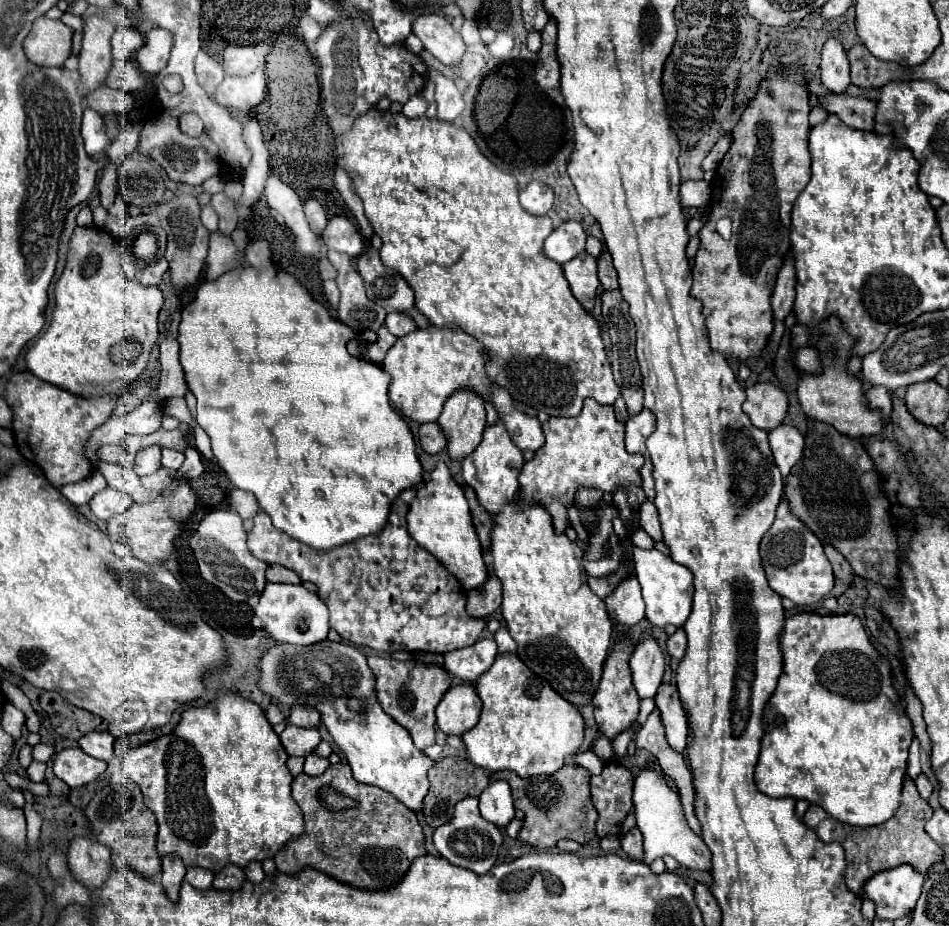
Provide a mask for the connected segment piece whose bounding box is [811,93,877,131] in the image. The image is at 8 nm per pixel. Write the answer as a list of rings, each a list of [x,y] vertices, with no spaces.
[[[841,93],[841,95],[825,95],[825,97],[811,95],[811,105],[815,105],[817,101],[823,103],[823,107],[829,113],[839,115],[839,119],[843,123],[847,123],[849,127],[853,127],[853,129],[873,131],[873,127],[875,127],[877,101],[863,99],[863,97],[849,97],[845,93]]]

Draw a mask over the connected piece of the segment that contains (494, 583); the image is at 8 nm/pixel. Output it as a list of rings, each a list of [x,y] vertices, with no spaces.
[[[489,571],[487,583],[467,595],[467,613],[471,617],[489,617],[501,605],[501,581]]]

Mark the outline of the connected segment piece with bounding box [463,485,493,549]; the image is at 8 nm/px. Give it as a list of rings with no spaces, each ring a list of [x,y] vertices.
[[[463,485],[463,491],[465,491],[465,497],[469,501],[469,507],[471,507],[471,515],[473,515],[473,523],[475,523],[475,529],[477,529],[477,535],[479,535],[479,541],[483,545],[483,549],[489,547],[489,531],[491,531],[491,515],[479,505],[477,497],[475,497],[475,491],[467,485]]]

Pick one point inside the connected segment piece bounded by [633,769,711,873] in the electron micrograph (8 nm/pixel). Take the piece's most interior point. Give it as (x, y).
(660, 818)

